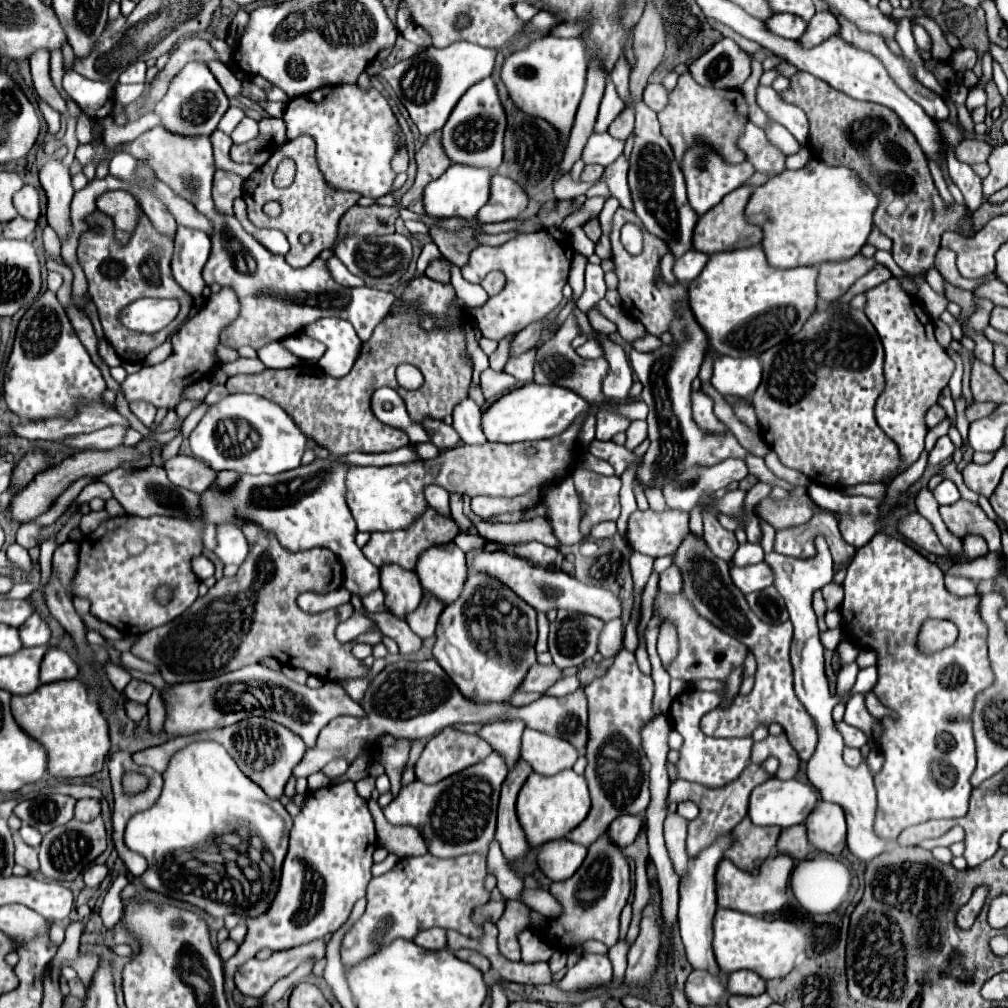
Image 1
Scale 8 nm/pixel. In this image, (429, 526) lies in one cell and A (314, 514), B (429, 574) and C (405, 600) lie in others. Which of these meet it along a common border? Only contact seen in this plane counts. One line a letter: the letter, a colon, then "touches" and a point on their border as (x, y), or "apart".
A: touches (368, 559)
B: touches (427, 548)
C: touches (397, 564)

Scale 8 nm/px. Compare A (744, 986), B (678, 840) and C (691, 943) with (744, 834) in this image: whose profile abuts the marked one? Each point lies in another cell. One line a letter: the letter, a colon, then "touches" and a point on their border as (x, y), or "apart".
A: apart
B: apart
C: touches (729, 846)

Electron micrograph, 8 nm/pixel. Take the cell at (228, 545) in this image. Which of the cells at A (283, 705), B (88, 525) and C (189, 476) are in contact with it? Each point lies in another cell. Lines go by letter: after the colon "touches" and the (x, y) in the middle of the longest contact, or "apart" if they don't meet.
A: apart
B: apart
C: apart

